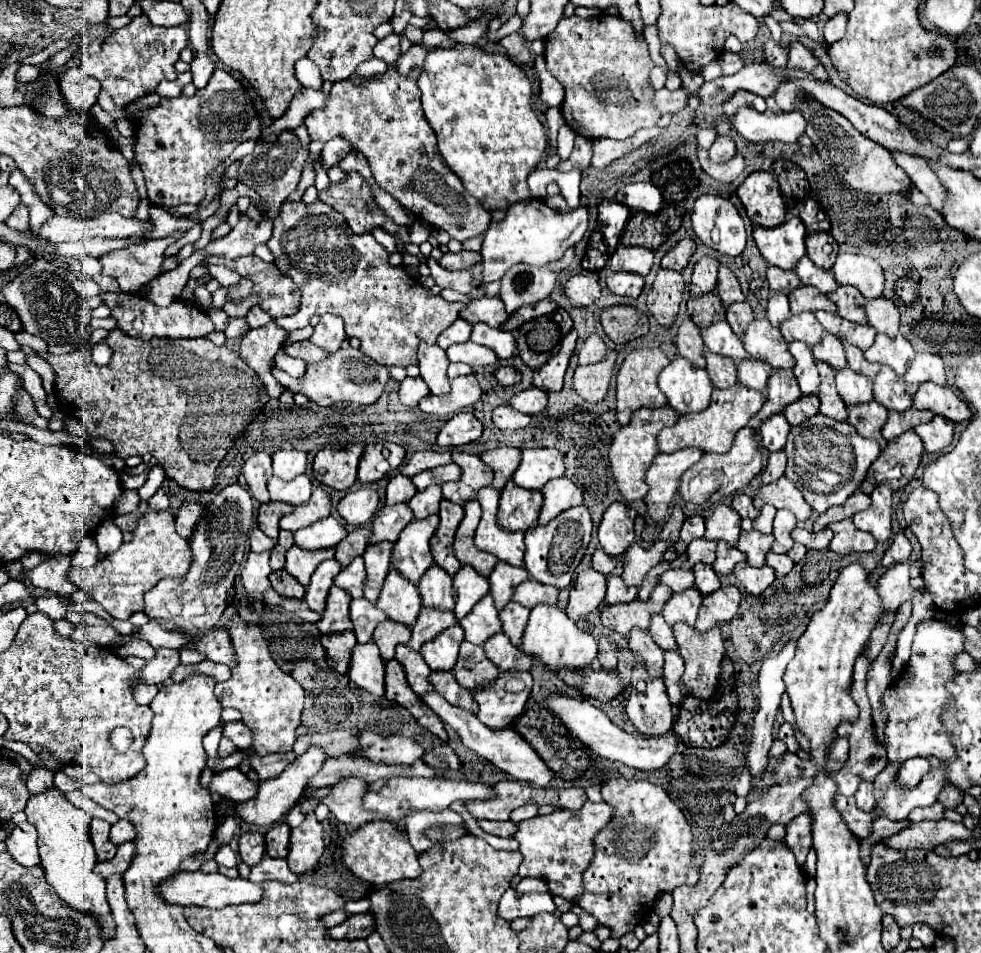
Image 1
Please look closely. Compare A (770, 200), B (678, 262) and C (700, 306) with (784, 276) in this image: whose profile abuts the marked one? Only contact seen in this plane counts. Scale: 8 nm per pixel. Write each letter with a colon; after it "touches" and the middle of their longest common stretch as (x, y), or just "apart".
A: apart
B: apart
C: apart

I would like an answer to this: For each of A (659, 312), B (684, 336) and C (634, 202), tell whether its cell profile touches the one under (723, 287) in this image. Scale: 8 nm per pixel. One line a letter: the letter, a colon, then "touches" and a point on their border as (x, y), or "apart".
A: apart
B: apart
C: apart

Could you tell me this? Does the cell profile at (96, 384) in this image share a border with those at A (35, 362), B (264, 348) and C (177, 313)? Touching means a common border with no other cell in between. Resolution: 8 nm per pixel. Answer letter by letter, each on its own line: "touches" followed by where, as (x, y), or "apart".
A: touches (49, 368)
B: touches (256, 374)
C: touches (158, 337)

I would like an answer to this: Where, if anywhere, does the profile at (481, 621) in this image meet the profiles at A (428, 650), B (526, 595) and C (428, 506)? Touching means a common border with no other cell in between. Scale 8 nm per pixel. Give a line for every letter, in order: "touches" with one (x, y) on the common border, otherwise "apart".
A: touches (462, 629)
B: apart
C: apart

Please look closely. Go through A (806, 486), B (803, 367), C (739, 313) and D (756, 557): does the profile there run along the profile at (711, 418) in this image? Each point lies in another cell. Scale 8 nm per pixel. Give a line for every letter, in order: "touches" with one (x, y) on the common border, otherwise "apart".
A: apart
B: apart
C: apart
D: apart

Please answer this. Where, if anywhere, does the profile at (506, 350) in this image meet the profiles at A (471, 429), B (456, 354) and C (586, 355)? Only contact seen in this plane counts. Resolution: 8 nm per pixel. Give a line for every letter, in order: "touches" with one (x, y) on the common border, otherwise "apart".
A: apart
B: touches (487, 347)
C: apart

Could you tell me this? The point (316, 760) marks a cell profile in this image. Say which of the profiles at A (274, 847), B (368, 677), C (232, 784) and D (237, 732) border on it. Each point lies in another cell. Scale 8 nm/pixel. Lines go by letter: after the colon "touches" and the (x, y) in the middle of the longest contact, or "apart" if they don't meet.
A: touches (275, 823)
B: apart
C: touches (250, 798)
D: apart

